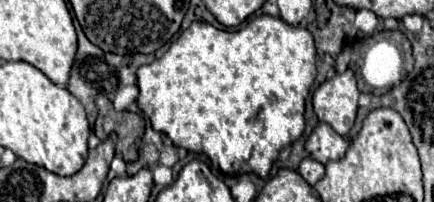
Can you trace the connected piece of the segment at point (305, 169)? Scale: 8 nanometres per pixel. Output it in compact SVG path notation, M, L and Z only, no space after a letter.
M306 157L306 159L300 163L298 173L300 173L310 185L314 185L318 179L322 179L322 175L324 175L324 165L322 165L320 161L312 159L312 157Z

